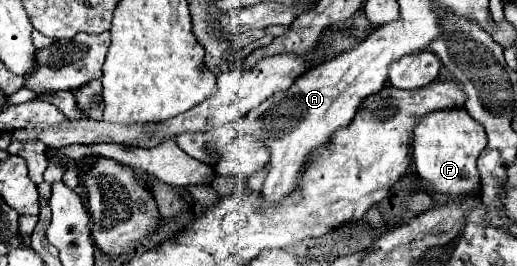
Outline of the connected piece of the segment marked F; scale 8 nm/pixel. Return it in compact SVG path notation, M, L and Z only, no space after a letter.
M435 110L417 118L413 136L413 162L417 174L433 194L469 196L481 192L477 158L487 144L485 130L465 110Z

